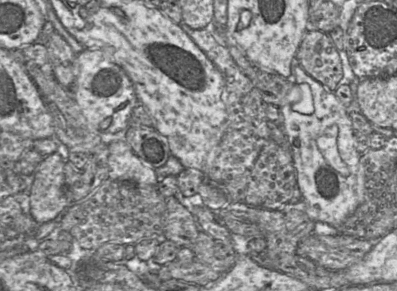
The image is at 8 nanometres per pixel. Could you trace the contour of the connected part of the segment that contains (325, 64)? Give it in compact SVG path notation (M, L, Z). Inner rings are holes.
M308 29L295 60L309 76L332 92L342 82L343 70L338 50L324 32Z

